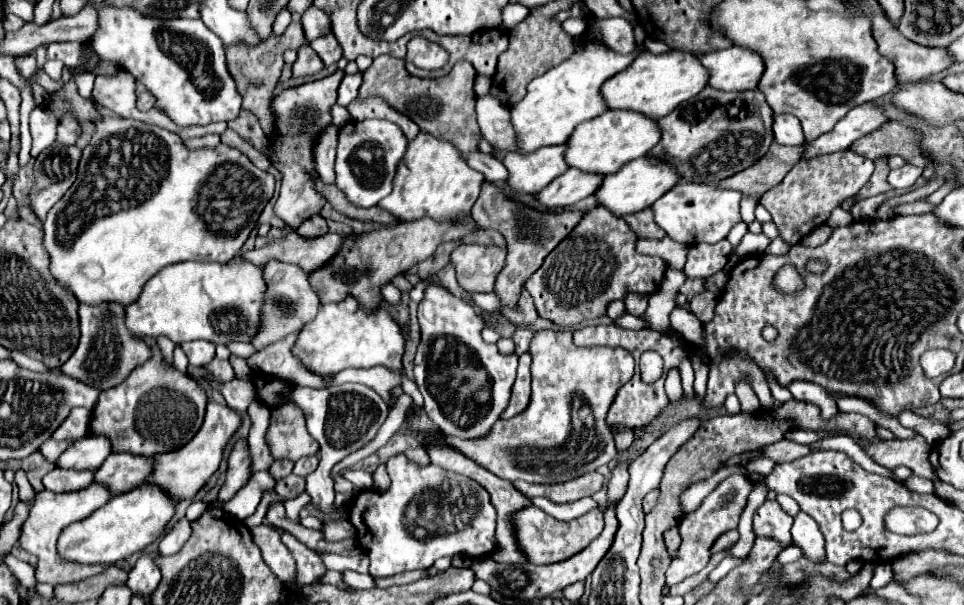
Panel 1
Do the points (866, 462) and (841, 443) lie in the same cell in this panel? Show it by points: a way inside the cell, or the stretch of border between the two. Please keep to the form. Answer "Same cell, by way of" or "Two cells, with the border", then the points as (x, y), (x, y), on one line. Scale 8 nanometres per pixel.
Same cell, by way of (854, 450)

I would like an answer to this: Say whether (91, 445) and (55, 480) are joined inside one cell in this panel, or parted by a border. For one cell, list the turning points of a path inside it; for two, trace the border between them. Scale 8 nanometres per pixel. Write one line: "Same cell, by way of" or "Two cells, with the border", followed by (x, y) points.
Two cells, with the border (55, 466), (59, 466), (62, 468), (79, 469), (79, 471), (95, 469)

